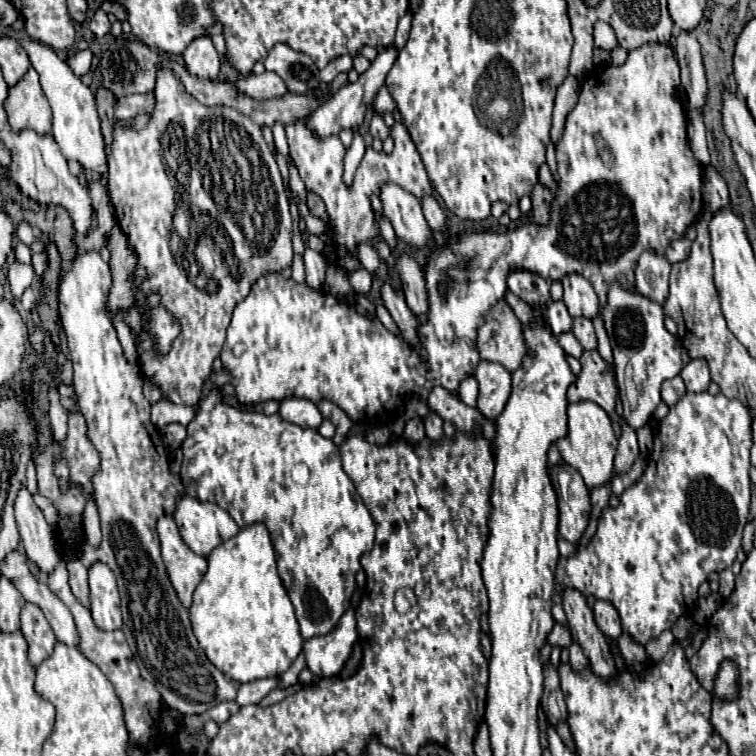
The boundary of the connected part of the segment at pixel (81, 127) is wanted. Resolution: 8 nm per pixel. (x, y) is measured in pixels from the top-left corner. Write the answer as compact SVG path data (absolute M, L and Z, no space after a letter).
M20 39L20 43L22 43L22 47L26 47L30 63L38 71L40 85L50 101L50 107L54 113L54 139L60 145L62 155L68 161L78 161L84 169L90 169L96 173L108 171L106 153L104 153L104 139L100 133L100 119L96 113L92 89L86 87L70 71L70 67L56 55L56 51L50 49L48 45L32 41L32 39Z

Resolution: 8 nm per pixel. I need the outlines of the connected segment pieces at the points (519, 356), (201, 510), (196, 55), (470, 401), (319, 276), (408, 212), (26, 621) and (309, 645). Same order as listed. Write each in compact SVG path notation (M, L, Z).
M504 299L490 309L486 323L478 329L476 345L480 359L502 363L510 373L522 365L526 355L522 323Z
M184 495L176 505L174 519L184 543L200 557L208 557L218 543L234 537L240 527L216 503L202 503Z
M210 37L194 39L182 53L182 59L190 75L196 75L198 79L206 79L206 81L214 81L222 65L220 55L214 49Z
M468 377L462 381L460 385L460 393L458 393L460 401L468 407L476 407L476 397L478 397L478 383L474 377Z
M306 247L304 263L306 263L306 283L312 289L322 289L324 275L326 275L326 269L328 269L328 261L324 259L324 255Z
M394 183L380 187L380 201L384 217L390 219L398 239L410 245L424 247L430 239L430 227L422 215L420 201Z
M26 603L22 607L20 621L22 621L20 631L28 643L28 661L32 667L38 667L54 649L56 635L46 617L42 615L42 609L34 603Z
M346 609L336 627L328 635L312 637L304 643L306 665L312 673L322 677L332 677L340 673L346 659L352 653L352 645L358 639L354 609Z

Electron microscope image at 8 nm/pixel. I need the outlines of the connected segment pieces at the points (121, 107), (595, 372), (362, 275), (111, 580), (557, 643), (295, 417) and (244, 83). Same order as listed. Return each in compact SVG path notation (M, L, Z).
M154 93L126 95L126 97L118 99L118 103L116 103L116 119L130 119L140 113L150 115L154 111L154 103L156 103Z
M584 351L580 357L582 371L576 381L568 387L568 401L594 401L610 415L616 405L616 379L612 375L612 367L598 355L598 351Z
M358 269L358 271L350 271L350 273L352 273L352 275L350 275L350 285L352 285L352 289L354 289L356 293L360 293L360 295L370 293L370 285L372 285L370 273L368 273L366 269Z
M94 563L88 569L90 583L90 613L98 629L114 631L122 627L120 595L112 569L104 563Z
M556 623L552 627L552 631L548 633L548 639L546 639L552 647L568 647L572 645L572 635L568 631L568 627L562 627L560 623Z
M300 397L284 399L280 405L280 415L288 423L296 423L300 427L310 427L310 429L318 429L322 423L322 415L318 407L312 401Z
M270 71L262 75L250 73L246 77L240 77L234 85L238 87L238 91L250 95L252 99L274 99L274 97L282 97L288 93L284 79Z

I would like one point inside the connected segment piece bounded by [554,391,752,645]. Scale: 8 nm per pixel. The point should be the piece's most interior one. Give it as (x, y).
(683, 520)

